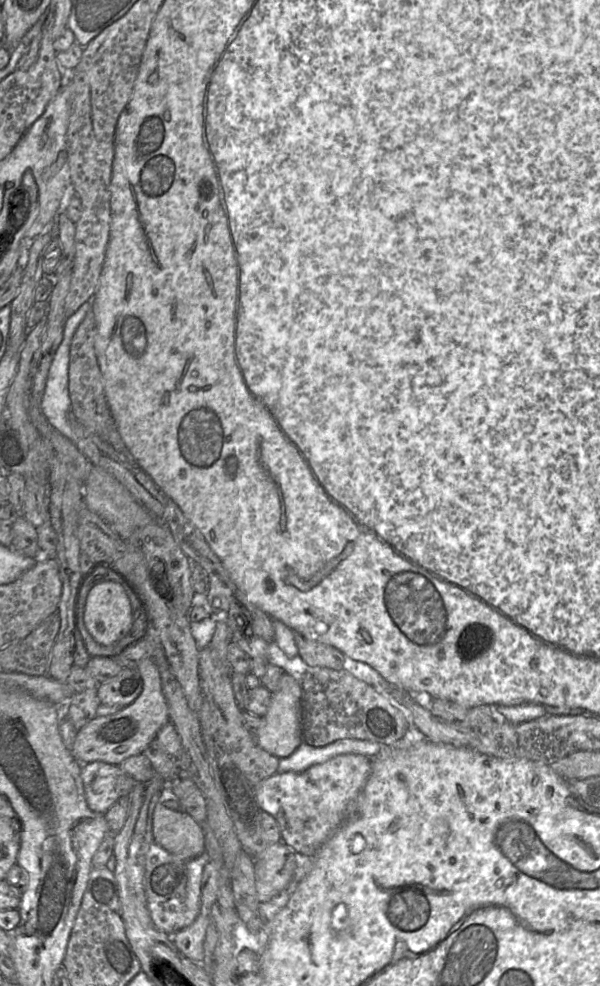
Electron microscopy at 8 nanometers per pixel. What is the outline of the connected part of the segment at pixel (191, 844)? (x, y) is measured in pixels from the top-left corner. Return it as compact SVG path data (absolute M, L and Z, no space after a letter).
M157 803L153 811L154 842L184 860L191 860L205 851L201 826L186 812L170 810Z

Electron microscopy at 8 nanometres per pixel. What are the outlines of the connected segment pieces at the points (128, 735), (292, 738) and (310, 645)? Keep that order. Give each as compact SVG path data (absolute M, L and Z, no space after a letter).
M144 658L139 661L137 670L143 680L143 689L137 699L116 713L96 716L78 731L72 753L80 764L103 761L120 765L126 758L143 753L159 729L170 721L157 665L151 658Z
M285 675L280 682L279 689L272 693L272 699L264 723L256 738L258 745L277 758L290 756L303 742L301 733L301 682L292 675Z
M294 632L300 657L310 667L340 670L345 665L344 654L333 646L320 643Z

